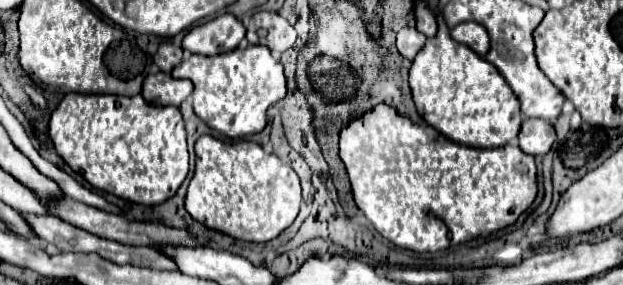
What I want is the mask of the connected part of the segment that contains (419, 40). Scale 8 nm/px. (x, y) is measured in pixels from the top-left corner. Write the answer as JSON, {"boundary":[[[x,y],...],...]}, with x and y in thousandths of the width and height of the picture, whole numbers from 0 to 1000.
{"boundary":[[[650,95],[637,116],[637,172],[650,207],[666,207],[666,193],[676,179],[682,151],[682,123],[676,123],[666,95]]]}

